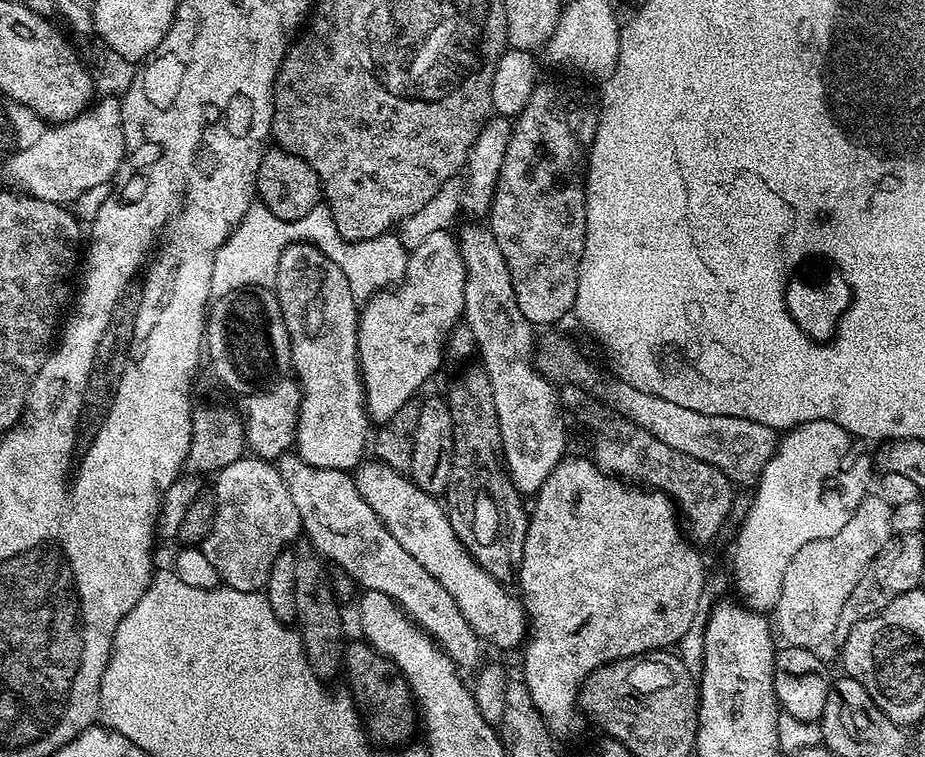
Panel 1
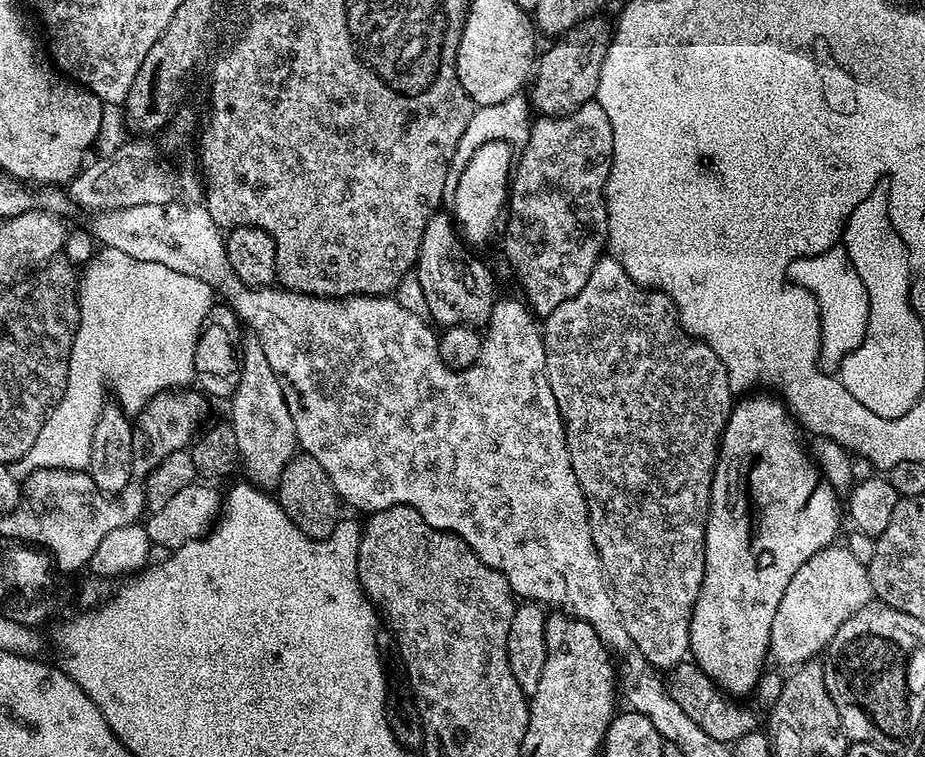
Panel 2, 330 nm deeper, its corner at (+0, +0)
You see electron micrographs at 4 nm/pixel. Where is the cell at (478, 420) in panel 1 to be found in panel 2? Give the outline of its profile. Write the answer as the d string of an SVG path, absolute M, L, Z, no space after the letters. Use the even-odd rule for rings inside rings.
M437 210L426 224L424 237L420 243L420 256L416 259L414 275L418 278L418 282L422 282L422 290L426 294L426 306L430 306L430 317L437 325L440 323L441 329L458 327L460 324L487 325L489 318L492 317L492 308L498 299L491 270L478 257L471 256L467 246L460 239L462 236L453 217L447 211L444 213L444 210Z

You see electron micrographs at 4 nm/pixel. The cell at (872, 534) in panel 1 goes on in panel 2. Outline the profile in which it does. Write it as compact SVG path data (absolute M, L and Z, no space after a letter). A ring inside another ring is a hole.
M829 546L814 554L814 558L794 574L790 586L786 586L786 594L782 594L782 602L778 602L778 614L774 614L774 626L770 626L770 656L773 661L776 659L780 664L799 666L807 660L817 659L843 624L873 599L866 565L858 562L848 547L836 547Z

